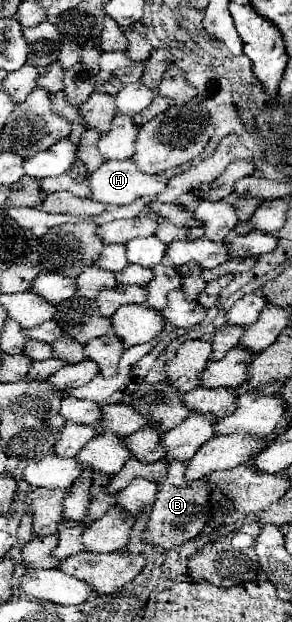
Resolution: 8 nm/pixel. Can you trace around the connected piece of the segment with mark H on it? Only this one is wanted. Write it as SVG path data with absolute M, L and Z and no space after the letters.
M107 160L91 174L91 198L105 204L131 204L141 196L157 196L167 188L161 174L145 174L133 160Z

